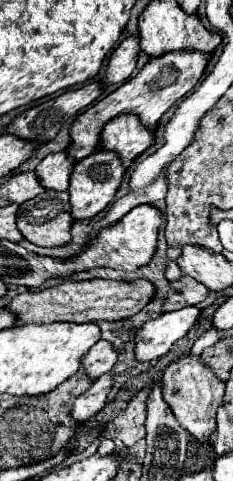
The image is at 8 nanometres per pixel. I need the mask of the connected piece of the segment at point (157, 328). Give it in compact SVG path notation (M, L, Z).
M183 307L173 313L163 313L157 319L147 321L137 331L135 357L139 361L151 361L165 355L173 343L183 339L201 319L199 307Z

